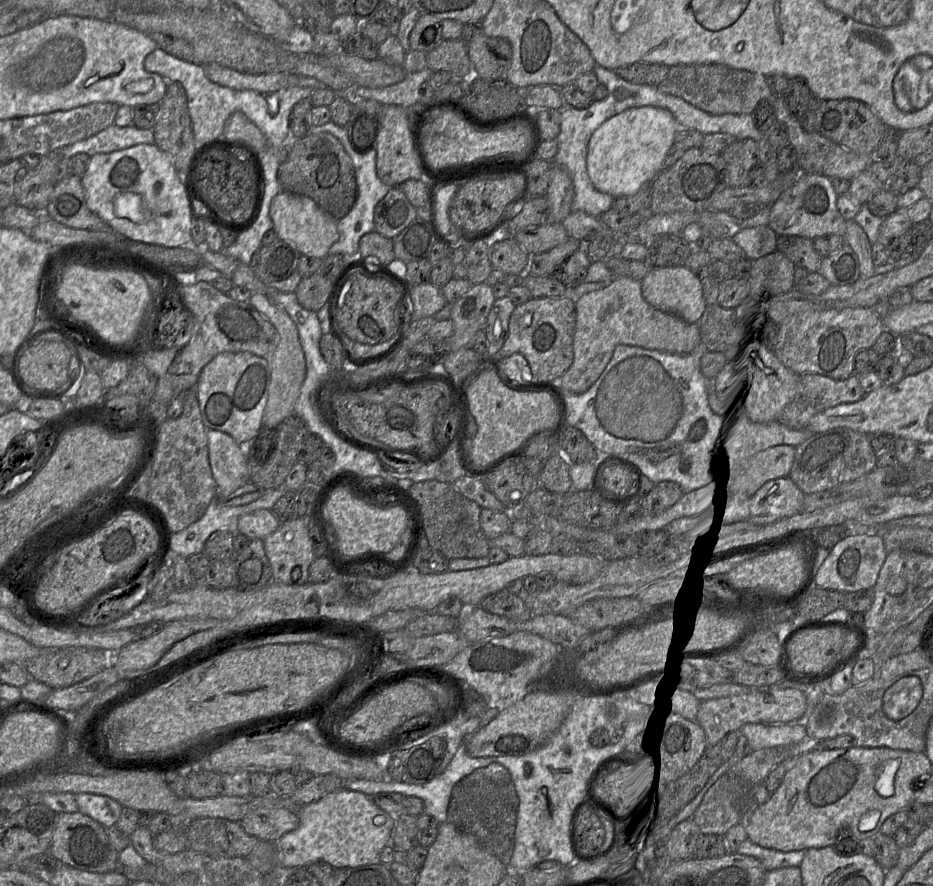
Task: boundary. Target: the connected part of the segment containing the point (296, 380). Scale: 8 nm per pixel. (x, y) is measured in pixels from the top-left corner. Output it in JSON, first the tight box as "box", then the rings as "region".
{"box":[250,293,306,429],"region":[[[252,293],[250,304],[265,316],[277,330],[277,345],[266,358],[270,368],[270,383],[267,403],[262,418],[262,427],[276,429],[287,417],[294,414],[295,403],[306,375],[306,362],[300,344],[298,330],[289,314],[264,294]]]}

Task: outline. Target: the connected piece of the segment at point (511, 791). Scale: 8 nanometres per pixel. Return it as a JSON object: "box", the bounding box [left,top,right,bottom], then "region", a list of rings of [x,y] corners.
{"box":[447,763,518,866],"region":[[[491,763],[456,783],[448,803],[447,822],[473,835],[508,866],[514,850],[517,813],[518,796],[509,771],[501,764]]]}

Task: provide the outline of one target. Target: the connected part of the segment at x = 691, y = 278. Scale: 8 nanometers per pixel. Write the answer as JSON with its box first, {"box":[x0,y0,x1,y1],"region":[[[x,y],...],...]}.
{"box":[641,266,707,324],"region":[[[684,266],[650,268],[641,280],[641,289],[644,299],[651,306],[676,315],[688,323],[697,324],[707,306],[700,280]]]}

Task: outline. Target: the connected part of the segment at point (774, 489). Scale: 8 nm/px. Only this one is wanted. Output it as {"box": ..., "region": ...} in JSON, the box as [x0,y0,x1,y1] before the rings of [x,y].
{"box":[750,478,805,525],"region":[[[789,478],[764,484],[750,499],[750,521],[757,525],[775,523],[804,511],[805,495]]]}

